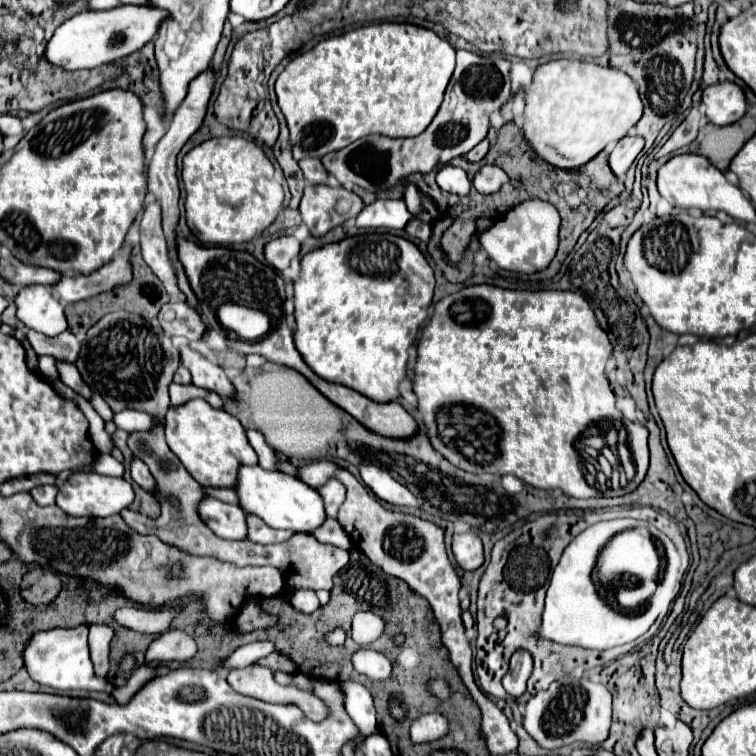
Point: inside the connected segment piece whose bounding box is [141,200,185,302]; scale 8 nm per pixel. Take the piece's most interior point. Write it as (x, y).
(153, 245)

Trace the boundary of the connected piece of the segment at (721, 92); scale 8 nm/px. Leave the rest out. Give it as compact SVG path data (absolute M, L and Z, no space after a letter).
M717 82L707 86L703 90L703 104L707 108L709 122L717 126L741 120L747 110L745 94L735 82Z

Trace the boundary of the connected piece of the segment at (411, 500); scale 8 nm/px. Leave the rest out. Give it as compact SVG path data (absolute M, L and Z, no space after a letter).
M359 466L363 482L379 496L381 500L393 504L393 506L413 506L421 508L419 500L407 490L407 486L393 480L385 470L379 470L377 466Z

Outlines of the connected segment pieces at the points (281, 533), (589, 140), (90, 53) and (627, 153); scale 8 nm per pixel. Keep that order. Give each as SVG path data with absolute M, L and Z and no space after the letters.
M249 514L247 516L247 526L249 526L249 540L259 542L259 544L273 544L273 542L283 542L291 538L295 532L291 530L275 530L269 528L261 518Z
M555 60L541 64L535 70L533 82L525 94L525 138L533 150L557 168L575 170L593 160L607 144L619 142L643 116L643 102L639 98L637 84L621 70L603 68L581 60Z
M119 6L111 10L83 10L67 18L47 42L43 58L53 64L61 66L63 70L85 70L85 68L99 68L103 64L115 62L133 54L135 50L143 48L145 42L155 38L155 30L159 22L167 18L163 10L155 10L149 6Z
M625 136L609 156L609 166L611 166L613 174L619 176L621 180L625 180L629 166L635 162L635 158L643 150L643 146L645 146L645 142L641 136Z

